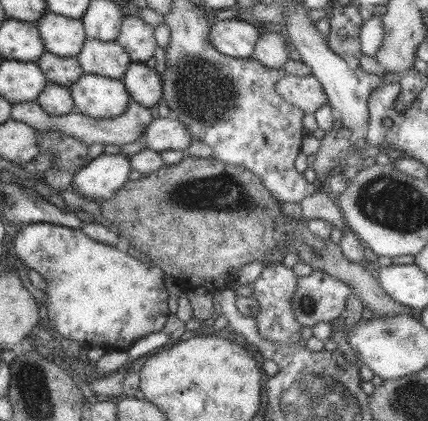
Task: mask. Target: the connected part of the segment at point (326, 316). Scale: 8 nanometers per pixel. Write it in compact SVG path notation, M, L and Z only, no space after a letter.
M313 270L307 276L297 277L296 290L291 298L292 314L301 327L313 327L319 322L335 322L343 311L345 298L350 294L350 289L337 278L332 278L321 270Z

